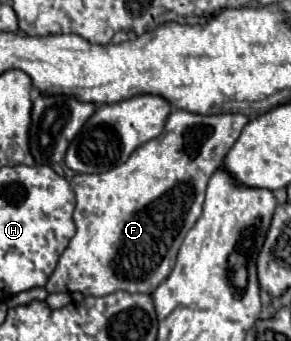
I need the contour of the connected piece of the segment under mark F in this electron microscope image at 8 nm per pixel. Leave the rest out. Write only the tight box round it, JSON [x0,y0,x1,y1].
[46,110,248,296]

